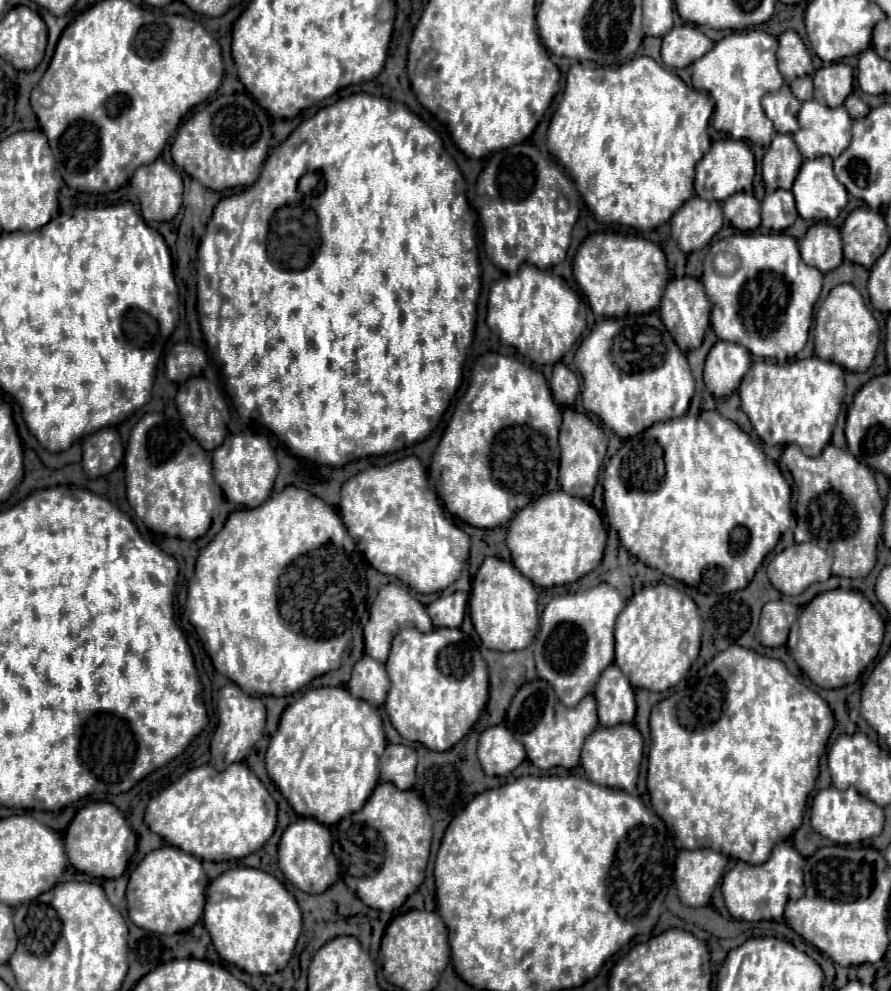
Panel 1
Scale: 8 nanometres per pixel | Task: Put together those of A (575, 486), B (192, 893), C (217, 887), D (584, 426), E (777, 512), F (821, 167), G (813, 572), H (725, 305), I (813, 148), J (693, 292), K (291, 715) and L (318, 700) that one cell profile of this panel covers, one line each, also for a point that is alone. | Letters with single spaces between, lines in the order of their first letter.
A D
B
C
E
F
G
H
I
J
K L

